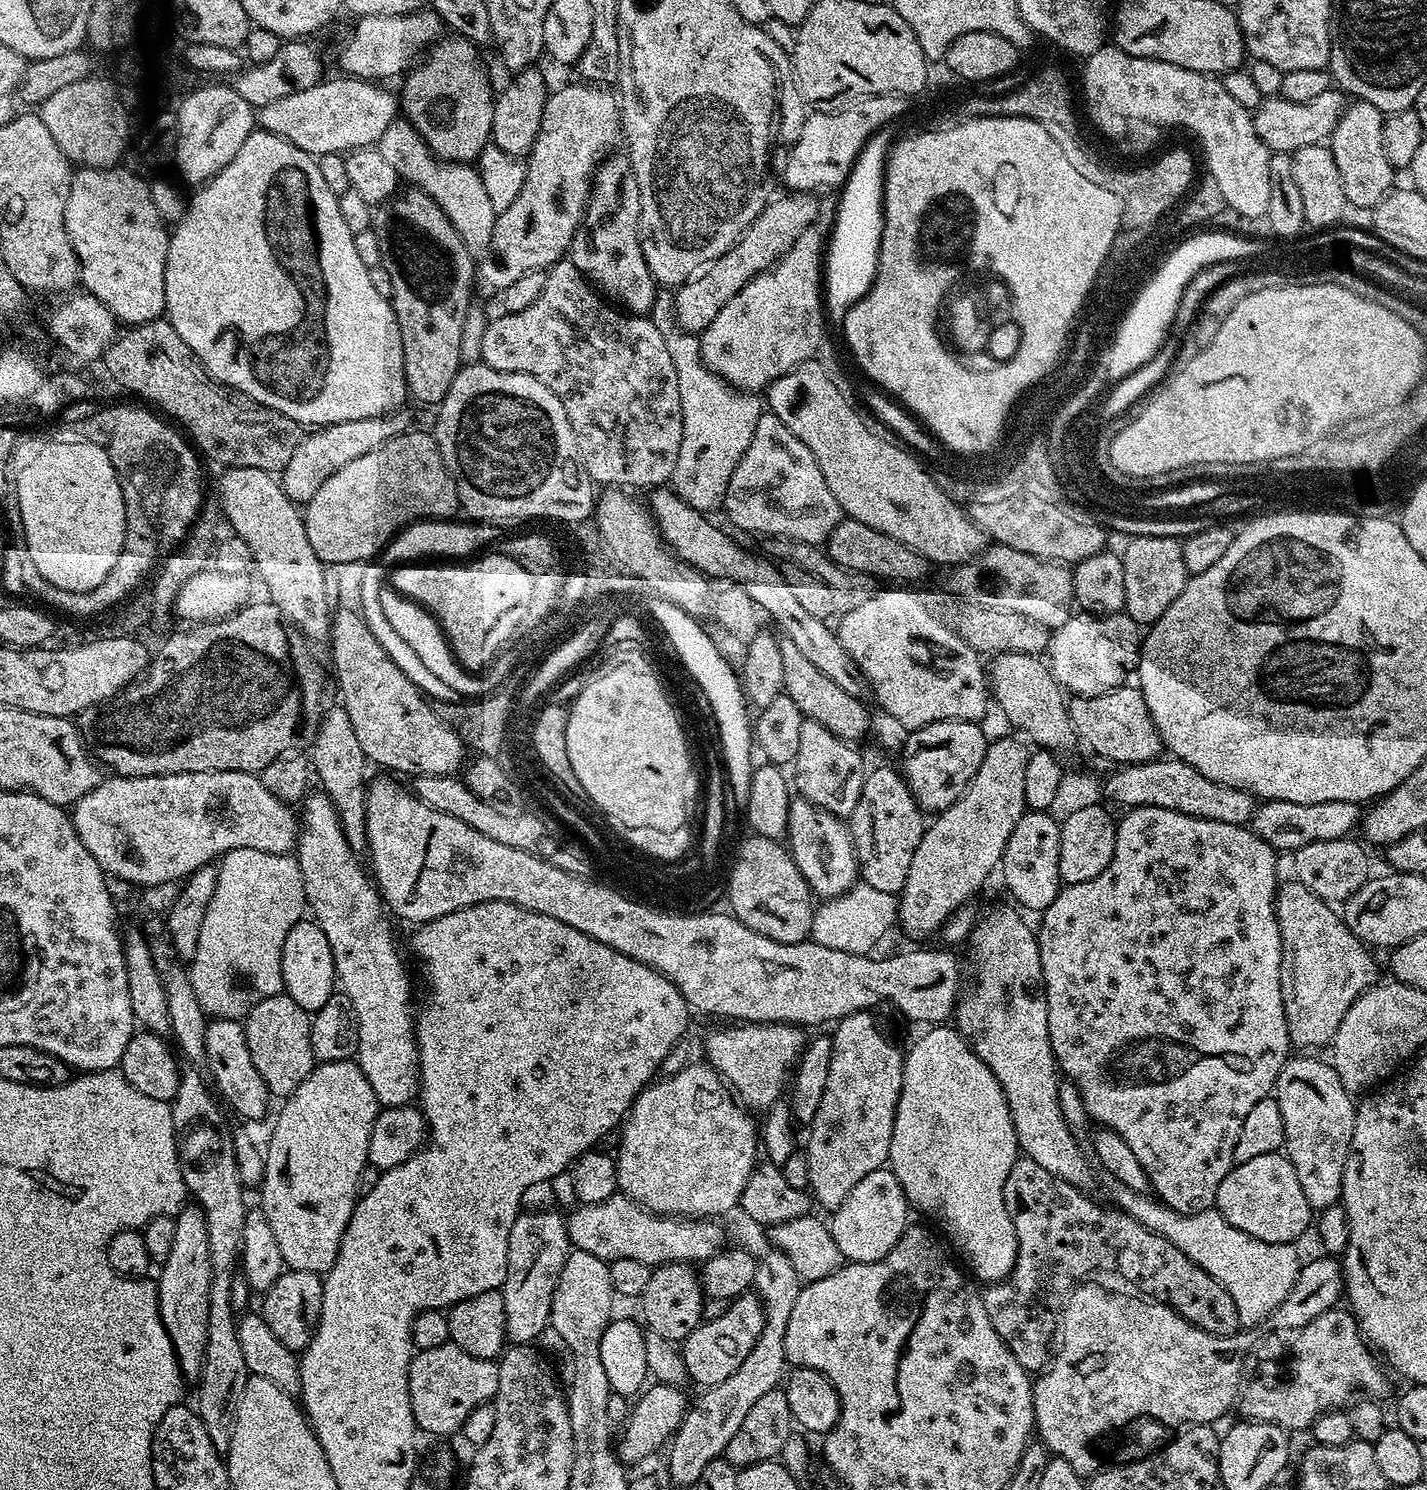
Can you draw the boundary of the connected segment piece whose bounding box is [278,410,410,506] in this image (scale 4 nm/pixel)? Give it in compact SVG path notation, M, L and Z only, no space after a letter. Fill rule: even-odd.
M397 410L389 412L387 416L374 418L358 418L350 422L325 424L303 437L294 450L290 462L286 462L284 471L279 473L278 479L282 490L298 506L306 506L314 494L318 494L318 486L330 478L330 474L338 474L346 462L354 462L354 458L362 458L362 454L370 454L370 450L378 450L378 446L385 444L390 438L409 431L407 411Z

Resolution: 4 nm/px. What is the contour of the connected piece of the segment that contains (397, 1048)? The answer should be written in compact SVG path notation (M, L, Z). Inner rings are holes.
M305 795L303 806L302 827L294 855L302 870L307 907L313 912L311 915L320 925L322 933L326 934L330 950L333 951L336 980L350 1002L354 1002L354 1014L358 1018L358 1050L354 1059L362 1074L366 1074L366 1082L370 1082L374 1090L377 1105L393 1108L412 1104L420 1090L420 1055L416 1049L414 1012L408 1009L408 976L404 973L404 964L396 949L396 936L392 933L391 924L393 921L386 911L384 901L380 899L373 877L366 871L365 865L364 868L360 865L361 857L346 840L338 810L334 810L328 795Z

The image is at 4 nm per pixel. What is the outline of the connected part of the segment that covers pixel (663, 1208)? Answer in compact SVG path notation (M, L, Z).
M707 1062L701 1064L688 1064L681 1072L668 1076L665 1080L657 1079L648 1085L637 1096L628 1115L619 1129L620 1153L615 1153L616 1173L618 1174L617 1189L623 1195L629 1196L635 1204L640 1204L650 1212L657 1212L659 1216L674 1216L677 1218L720 1218L723 1212L728 1212L739 1205L742 1190L746 1190L746 1182L750 1182L750 1174L756 1169L758 1163L758 1124L752 1121L753 1113L741 1105L739 1099L730 1091L727 1083L719 1072Z

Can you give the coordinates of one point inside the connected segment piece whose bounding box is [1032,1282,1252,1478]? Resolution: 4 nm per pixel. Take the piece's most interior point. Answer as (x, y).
(1118, 1357)

